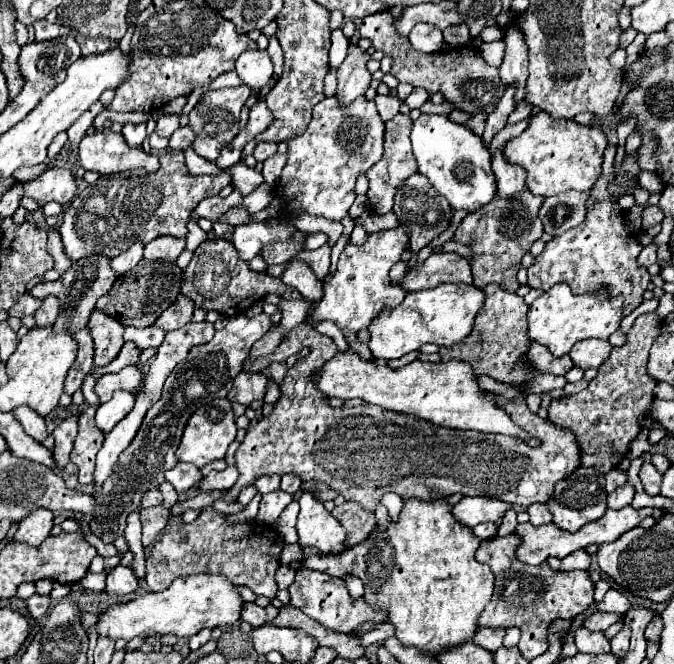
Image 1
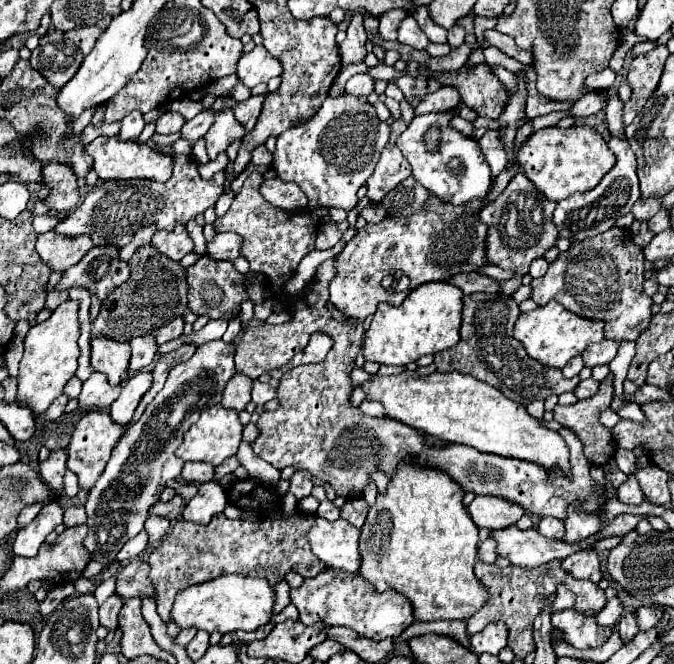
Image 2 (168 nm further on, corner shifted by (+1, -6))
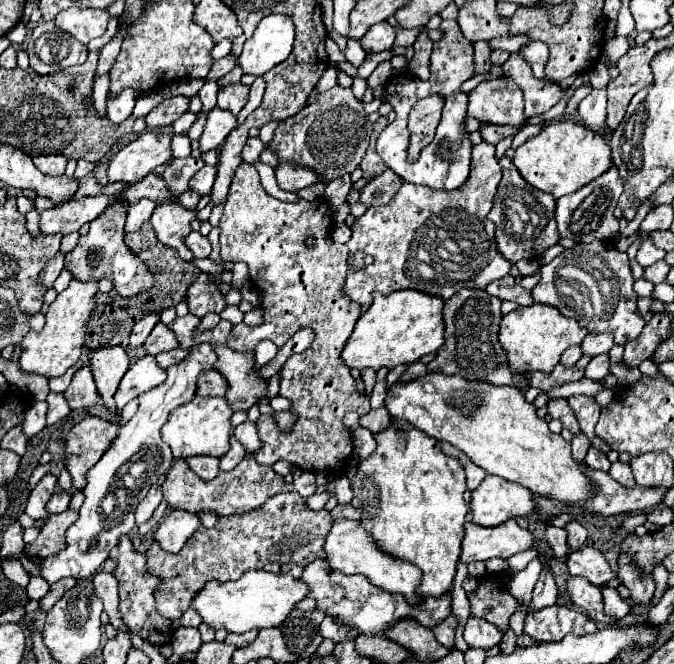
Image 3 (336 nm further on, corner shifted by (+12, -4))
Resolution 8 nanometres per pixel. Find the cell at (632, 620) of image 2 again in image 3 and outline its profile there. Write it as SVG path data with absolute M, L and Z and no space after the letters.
M604 587L602 589L602 595L604 595L604 613L616 621L622 621L628 613L630 613L630 605L618 595L616 589L608 589Z

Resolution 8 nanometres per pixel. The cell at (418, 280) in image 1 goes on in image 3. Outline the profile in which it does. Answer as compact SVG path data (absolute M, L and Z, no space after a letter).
M512 275L508 277L502 277L500 281L492 281L492 285L486 285L486 289L490 295L498 297L498 299L508 299L508 301L514 301L518 305L532 305L532 297L530 297L530 291L522 289L516 279Z

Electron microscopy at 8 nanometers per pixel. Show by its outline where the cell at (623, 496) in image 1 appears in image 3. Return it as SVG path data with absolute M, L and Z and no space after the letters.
M614 463L612 467L610 467L610 477L612 479L616 479L620 485L624 485L624 487L632 487L632 485L636 485L634 483L634 477L632 477L632 471L630 471L630 465L624 465L624 463Z

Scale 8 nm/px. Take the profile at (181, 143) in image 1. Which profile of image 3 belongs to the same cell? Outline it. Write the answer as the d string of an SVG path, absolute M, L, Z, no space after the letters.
M236 65L230 73L226 73L222 79L218 79L218 87L222 89L226 85L236 85L236 83L240 83L240 79L242 79L242 69Z

